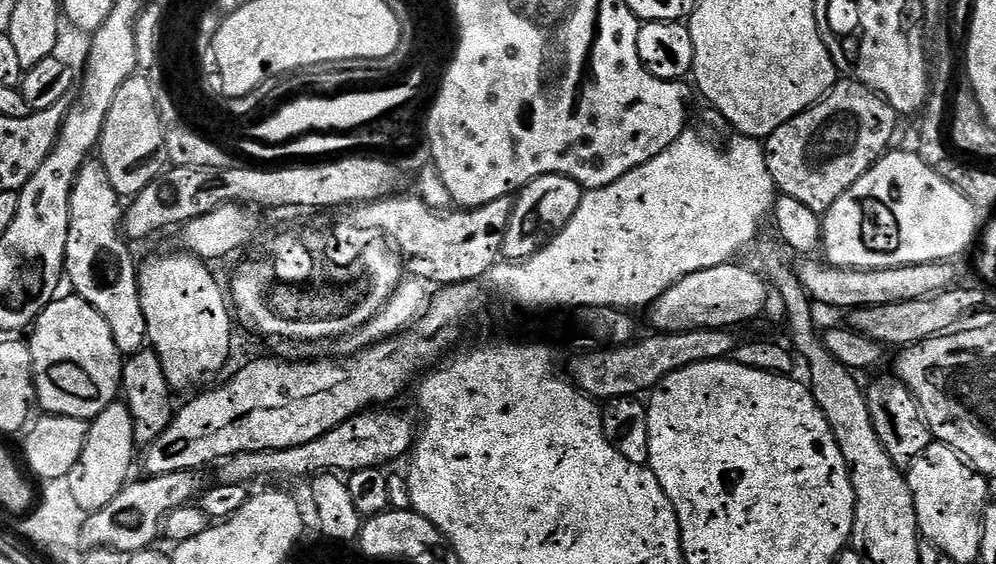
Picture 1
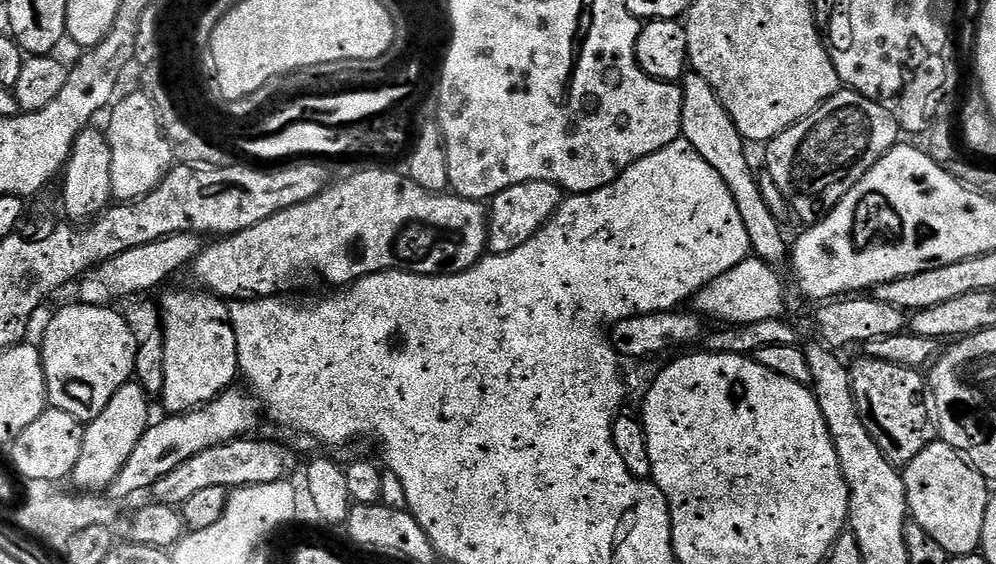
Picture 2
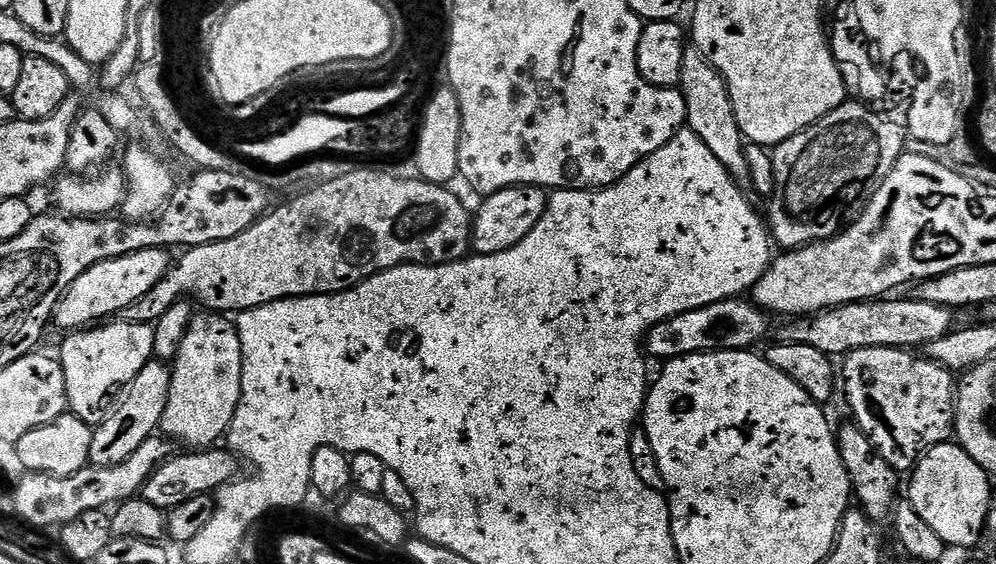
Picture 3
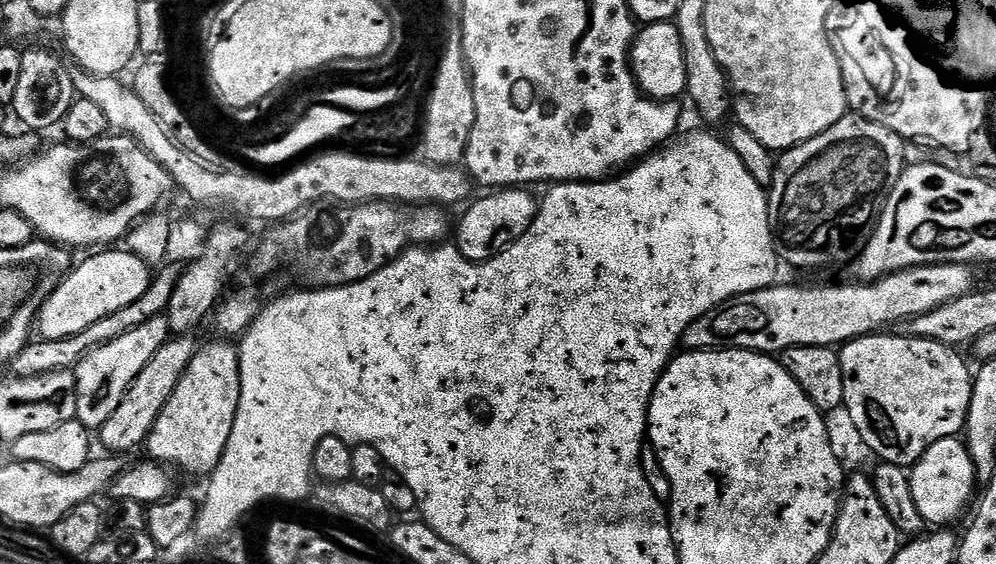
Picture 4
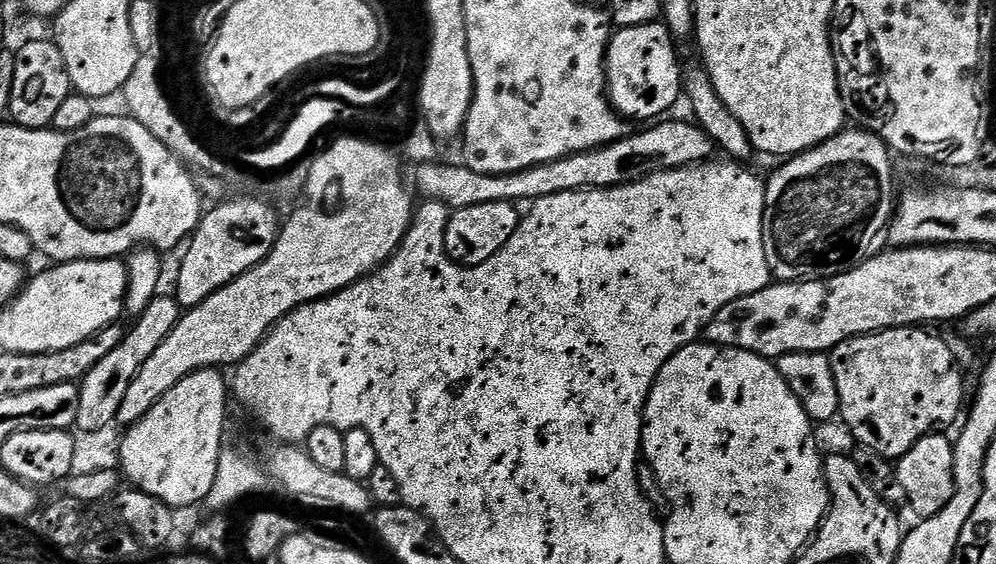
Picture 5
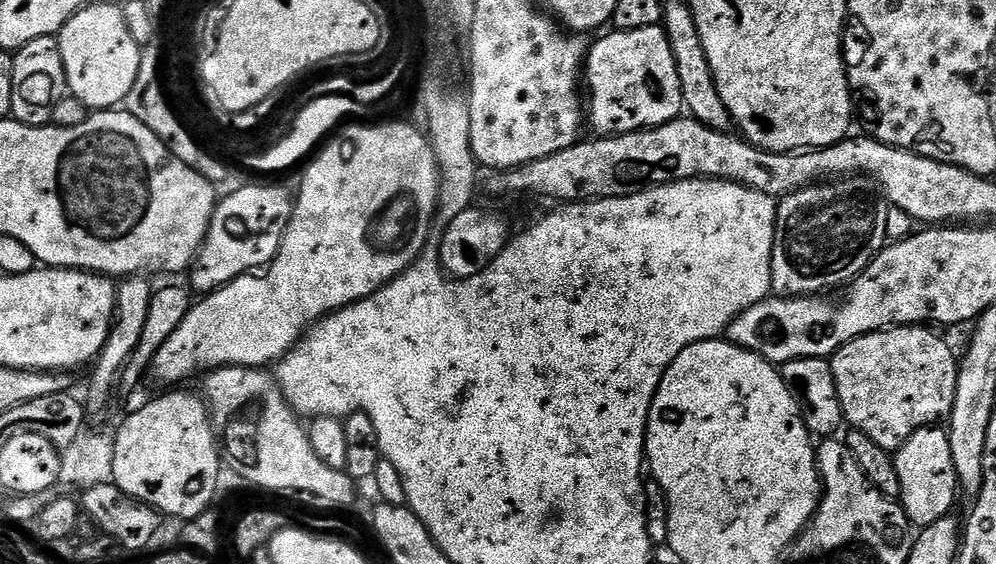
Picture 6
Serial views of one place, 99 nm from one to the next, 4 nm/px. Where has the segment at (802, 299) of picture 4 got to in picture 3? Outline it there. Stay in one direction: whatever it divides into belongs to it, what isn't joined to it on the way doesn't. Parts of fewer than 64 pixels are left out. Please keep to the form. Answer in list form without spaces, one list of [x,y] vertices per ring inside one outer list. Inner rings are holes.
[[[744,298],[719,300],[710,306],[678,314],[658,322],[644,337],[643,349],[659,362],[676,360],[680,356],[693,356],[699,352],[739,352],[752,350],[768,332],[769,317],[755,304]]]

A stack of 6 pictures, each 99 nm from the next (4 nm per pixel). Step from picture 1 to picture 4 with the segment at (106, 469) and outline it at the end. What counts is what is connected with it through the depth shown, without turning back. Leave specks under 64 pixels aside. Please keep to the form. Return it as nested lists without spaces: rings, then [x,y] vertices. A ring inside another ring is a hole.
[[[184,334],[169,338],[160,347],[158,354],[154,354],[154,358],[150,358],[150,362],[142,366],[142,374],[134,378],[118,410],[114,410],[114,414],[110,414],[110,418],[106,418],[104,425],[98,429],[98,444],[99,447],[100,444],[104,447],[105,453],[128,454],[131,448],[136,448],[139,444],[141,447],[147,441],[162,406],[166,406],[170,394],[174,394],[174,386],[178,386],[186,366],[192,361],[194,344],[188,340],[191,339]]]

